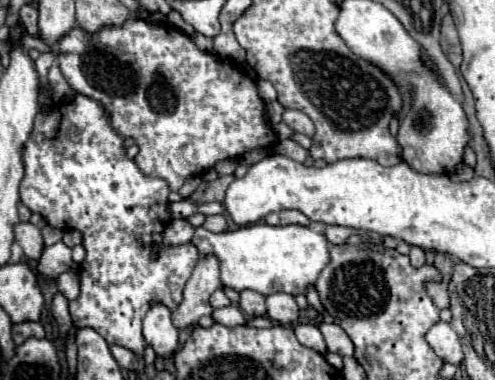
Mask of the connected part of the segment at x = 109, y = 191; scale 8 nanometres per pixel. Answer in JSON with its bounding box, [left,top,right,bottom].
[21,95,197,357]

